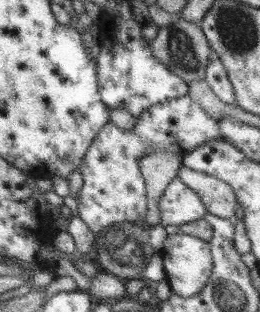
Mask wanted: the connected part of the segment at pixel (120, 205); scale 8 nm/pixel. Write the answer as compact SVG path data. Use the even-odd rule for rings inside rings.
M188 94L152 105L144 110L140 114L140 118L136 118L136 126L132 127L130 132L124 132L124 130L109 122L96 135L94 142L88 148L88 152L84 154L82 164L79 166L83 176L83 186L77 198L80 219L84 220L88 229L95 236L107 225L124 222L143 222L147 216L148 206L145 180L140 172L140 159L142 159L142 156L146 152L153 151L170 152L182 158L188 152L198 149L200 145L206 145L206 143L220 138L222 138L222 135L218 122L212 120L204 112L204 109L198 106L198 103L192 101Z

